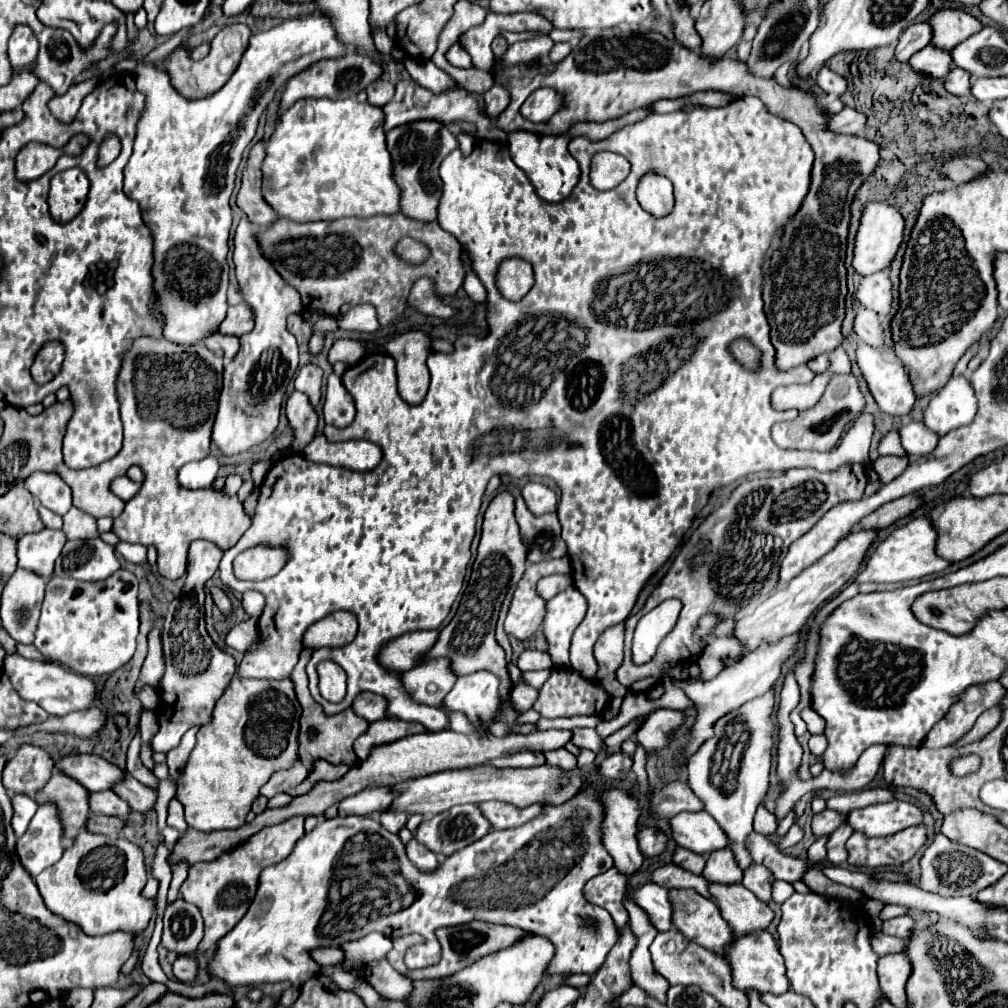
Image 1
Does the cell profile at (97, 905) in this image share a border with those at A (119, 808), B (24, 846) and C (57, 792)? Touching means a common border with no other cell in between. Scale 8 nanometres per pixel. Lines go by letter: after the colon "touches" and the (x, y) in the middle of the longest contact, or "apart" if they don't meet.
A: apart
B: touches (51, 865)
C: touches (75, 837)

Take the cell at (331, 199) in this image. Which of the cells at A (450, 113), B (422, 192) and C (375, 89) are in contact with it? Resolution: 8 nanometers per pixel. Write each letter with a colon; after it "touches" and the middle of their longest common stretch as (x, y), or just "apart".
A: touches (384, 119)
B: touches (392, 171)
C: touches (374, 105)

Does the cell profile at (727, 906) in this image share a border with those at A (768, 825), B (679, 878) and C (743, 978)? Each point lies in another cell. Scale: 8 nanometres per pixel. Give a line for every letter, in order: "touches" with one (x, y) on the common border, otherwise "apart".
A: apart
B: touches (709, 891)
C: touches (751, 933)

